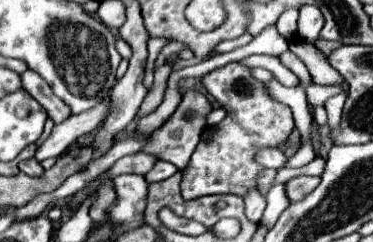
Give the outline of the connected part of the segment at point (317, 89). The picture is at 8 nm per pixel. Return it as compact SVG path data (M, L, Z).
M310 83L308 87L306 87L306 95L308 95L308 103L310 105L314 105L314 107L324 107L324 103L326 103L326 99L330 99L330 97L334 97L334 95L338 95L342 91L342 87L320 87L320 85L314 85L314 83Z

